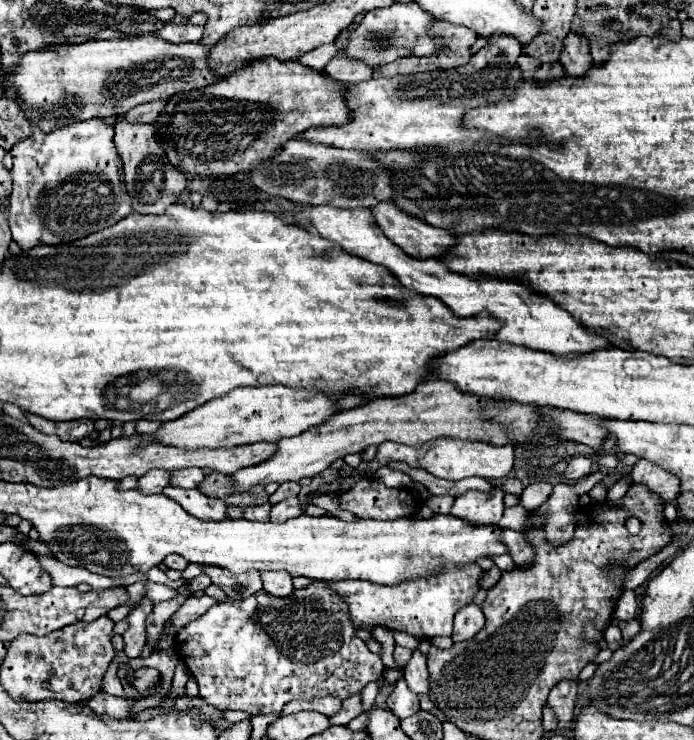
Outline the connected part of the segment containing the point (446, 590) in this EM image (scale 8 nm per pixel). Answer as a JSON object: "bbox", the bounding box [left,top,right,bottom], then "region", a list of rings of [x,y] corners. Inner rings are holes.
{"bbox":[328,564,484,640],"region":[[[468,564],[462,568],[448,568],[438,576],[402,582],[396,586],[380,586],[366,580],[342,580],[328,584],[348,602],[354,626],[386,626],[392,630],[406,632],[420,640],[432,640],[436,636],[452,634],[452,618],[460,608],[470,604],[474,594],[480,590],[482,572],[484,570],[478,564]]]}

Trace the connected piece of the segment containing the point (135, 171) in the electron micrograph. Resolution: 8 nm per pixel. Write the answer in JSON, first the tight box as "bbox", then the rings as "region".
{"bbox":[114,116,186,214],"region":[[[118,116],[114,128],[114,144],[124,162],[126,190],[134,198],[134,210],[138,214],[162,214],[170,204],[176,202],[178,194],[186,188],[184,174],[166,160],[166,152],[156,136],[158,130],[154,124],[134,124],[128,122],[126,116]]]}

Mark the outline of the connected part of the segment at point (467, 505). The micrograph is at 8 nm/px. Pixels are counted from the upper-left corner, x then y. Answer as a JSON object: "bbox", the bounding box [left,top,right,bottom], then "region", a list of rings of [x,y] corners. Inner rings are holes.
{"bbox":[452,488,504,524],"region":[[[492,488],[490,492],[468,490],[458,496],[452,506],[452,516],[458,516],[470,524],[498,524],[504,512],[504,492],[500,488]]]}

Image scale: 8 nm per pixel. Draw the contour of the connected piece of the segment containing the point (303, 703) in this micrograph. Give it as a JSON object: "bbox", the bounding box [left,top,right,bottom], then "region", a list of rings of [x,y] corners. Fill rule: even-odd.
{"bbox":[282,696,342,716],"region":[[[322,696],[322,698],[314,698],[314,700],[292,700],[290,704],[284,706],[282,714],[292,714],[292,712],[300,712],[300,710],[316,710],[326,716],[332,716],[340,708],[342,708],[342,700],[338,700],[338,696]]]}

